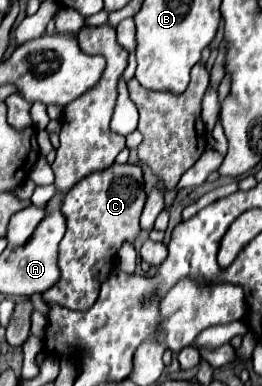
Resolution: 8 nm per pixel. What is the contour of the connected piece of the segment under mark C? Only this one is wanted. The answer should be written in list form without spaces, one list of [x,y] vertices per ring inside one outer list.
[[[112,164],[112,168],[106,168],[104,172],[92,172],[68,192],[64,198],[64,216],[68,228],[58,248],[58,266],[62,276],[50,290],[42,294],[46,304],[62,304],[66,308],[80,310],[90,308],[96,302],[100,284],[112,270],[120,244],[124,240],[132,242],[140,232],[138,220],[144,202],[146,194],[142,170],[136,164]]]

